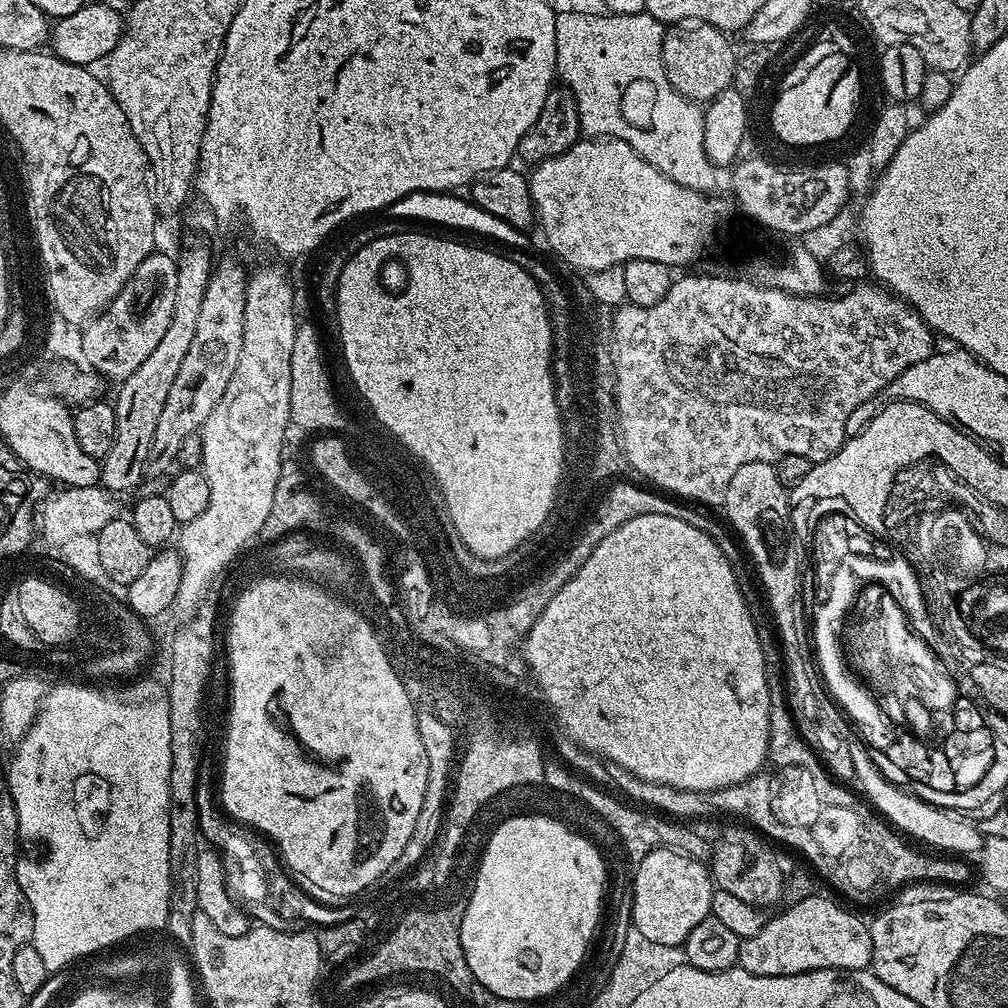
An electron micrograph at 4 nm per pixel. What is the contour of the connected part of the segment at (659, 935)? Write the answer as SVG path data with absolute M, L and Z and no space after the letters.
M659 848L646 854L644 865L631 877L632 918L630 924L642 932L643 937L665 946L683 945L684 939L711 913L714 881L709 865L695 860L673 848Z

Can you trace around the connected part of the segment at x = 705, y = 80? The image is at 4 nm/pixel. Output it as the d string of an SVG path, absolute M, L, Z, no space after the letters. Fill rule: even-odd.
M708 24L673 25L664 34L663 66L674 86L682 95L697 103L712 100L722 90L731 87L736 73L737 52L730 44L729 35Z

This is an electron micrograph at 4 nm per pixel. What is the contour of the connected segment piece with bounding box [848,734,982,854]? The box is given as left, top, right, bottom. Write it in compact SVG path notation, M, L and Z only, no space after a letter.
M849 735L848 741L850 742L850 758L854 758L855 783L858 782L864 787L865 793L863 792L863 795L870 801L871 807L893 829L899 830L905 837L911 838L913 841L921 840L921 842L916 842L932 850L943 850L948 854L979 853L982 832L979 832L968 821L970 819L965 813L936 808L934 805L928 804L918 796L913 795L911 791L905 790L903 787L896 787L895 784L892 784L880 773L878 766L875 765L871 758L869 749L859 735Z

